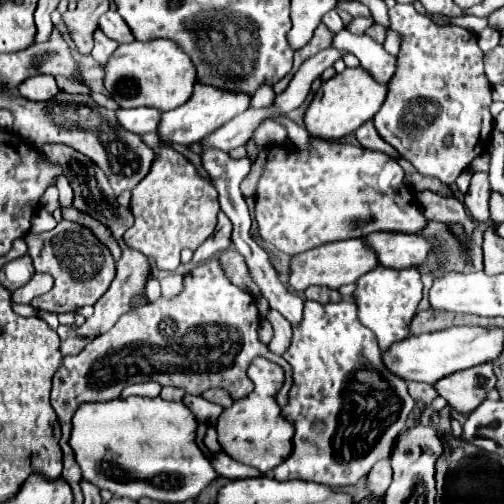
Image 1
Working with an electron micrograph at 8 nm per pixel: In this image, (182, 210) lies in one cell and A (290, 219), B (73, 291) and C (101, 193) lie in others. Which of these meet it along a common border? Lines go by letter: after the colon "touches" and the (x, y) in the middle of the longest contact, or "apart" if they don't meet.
A: apart
B: apart
C: touches (133, 221)

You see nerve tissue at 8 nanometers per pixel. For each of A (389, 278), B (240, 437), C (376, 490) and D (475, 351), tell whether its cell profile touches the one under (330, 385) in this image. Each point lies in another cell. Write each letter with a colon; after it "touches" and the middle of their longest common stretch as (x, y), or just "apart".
A: touches (365, 325)
B: touches (291, 441)
C: touches (375, 463)
D: touches (390, 370)

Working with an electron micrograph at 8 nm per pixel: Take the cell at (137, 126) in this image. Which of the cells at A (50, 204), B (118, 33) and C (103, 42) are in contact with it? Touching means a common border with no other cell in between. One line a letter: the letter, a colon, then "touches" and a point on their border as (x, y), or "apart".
A: apart
B: apart
C: apart

